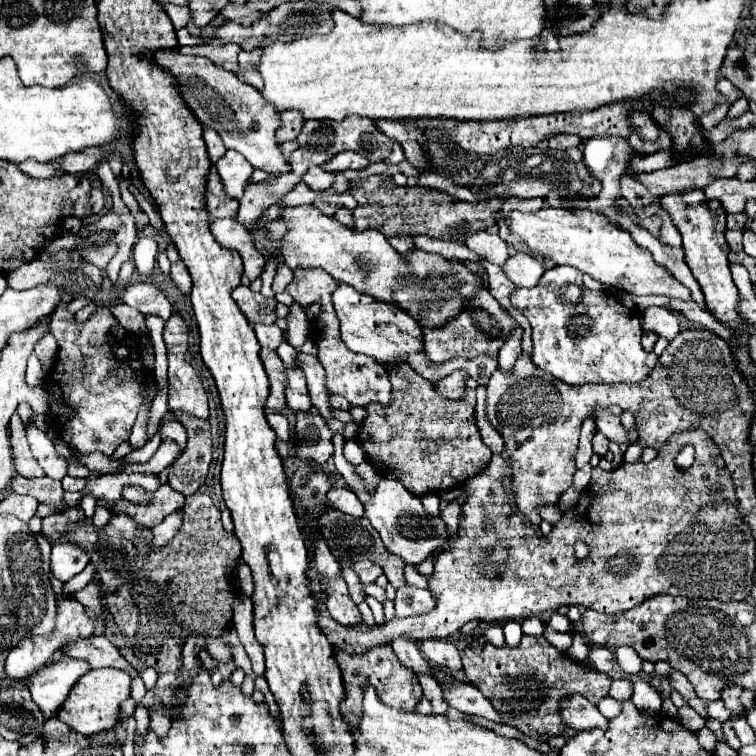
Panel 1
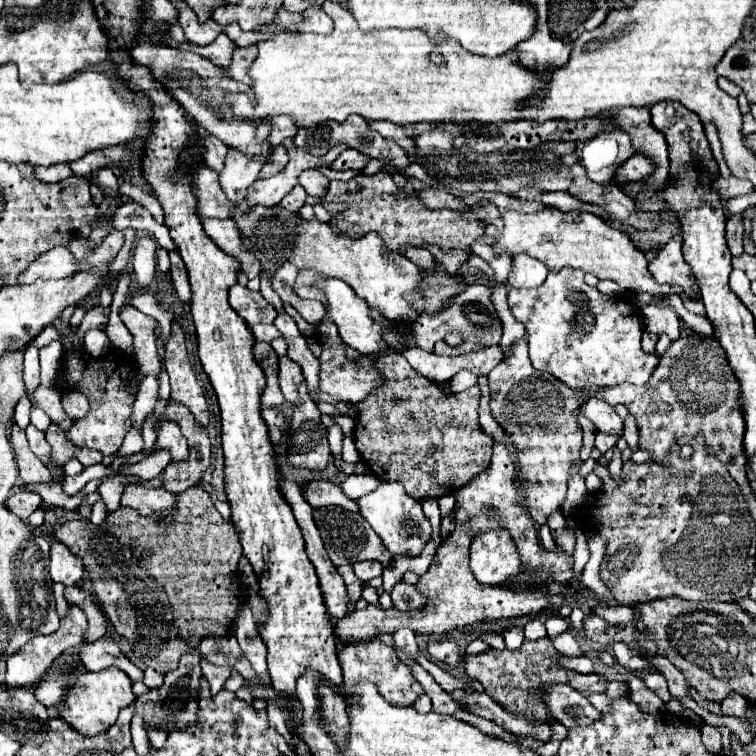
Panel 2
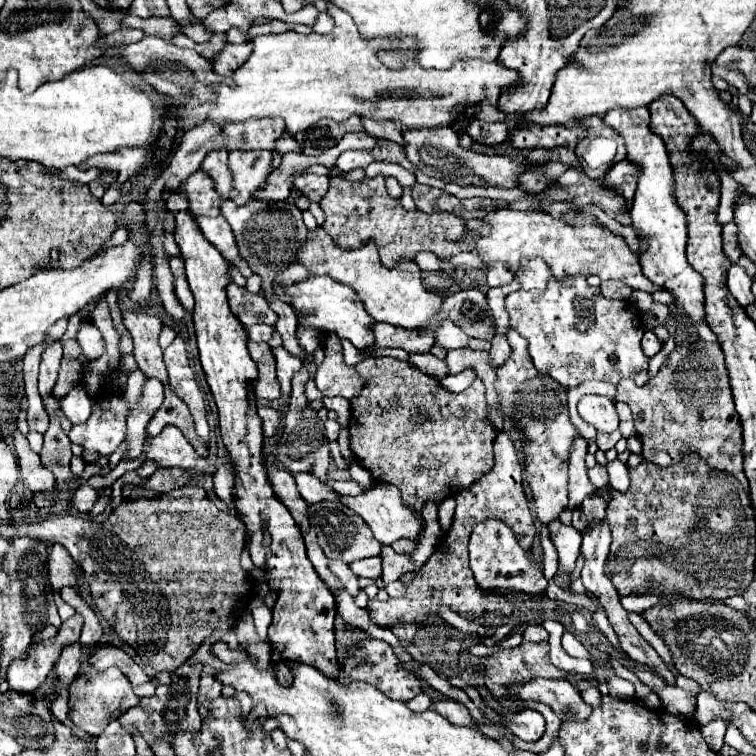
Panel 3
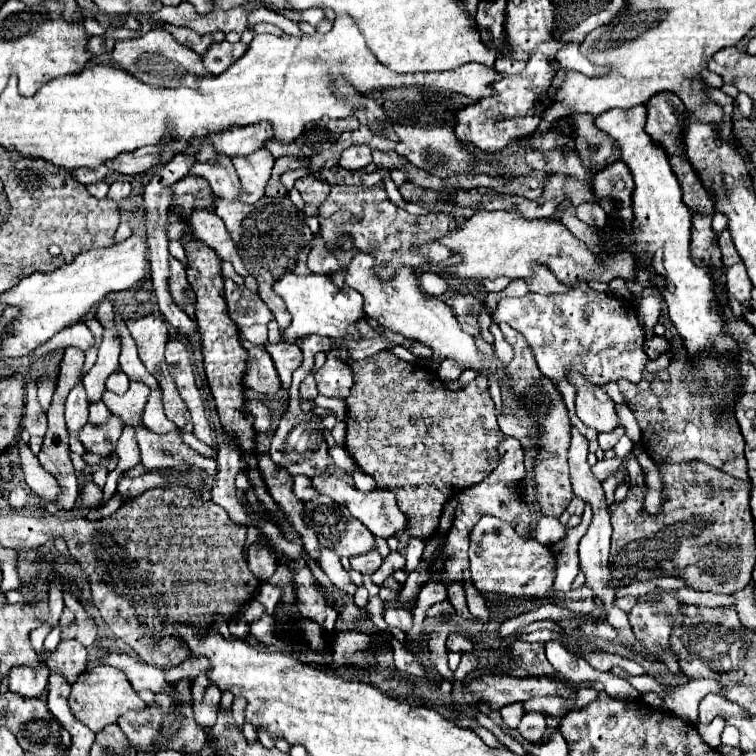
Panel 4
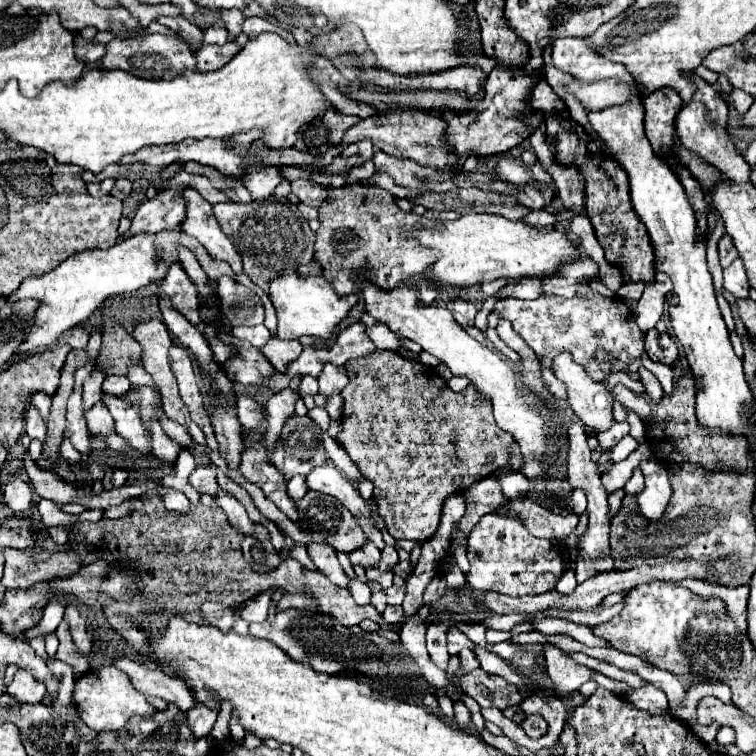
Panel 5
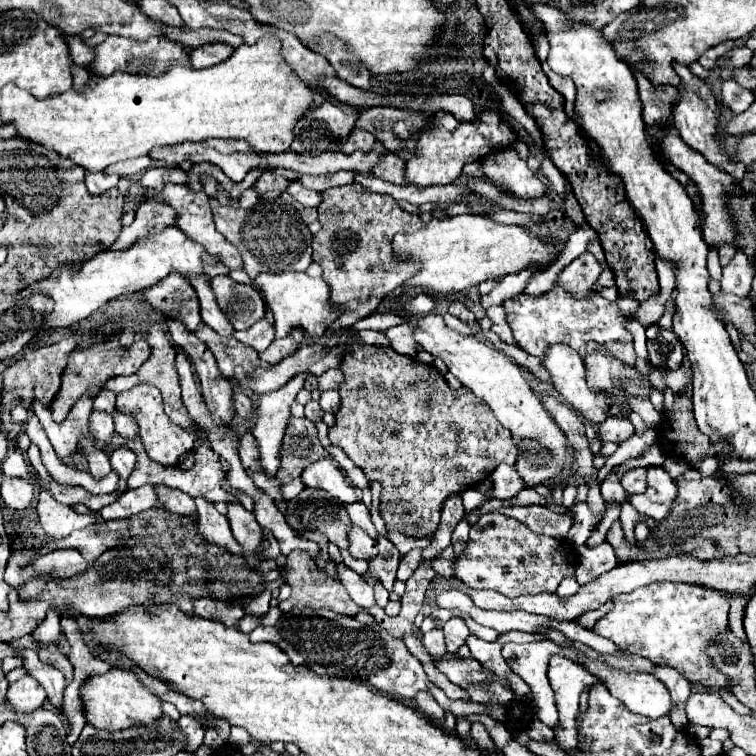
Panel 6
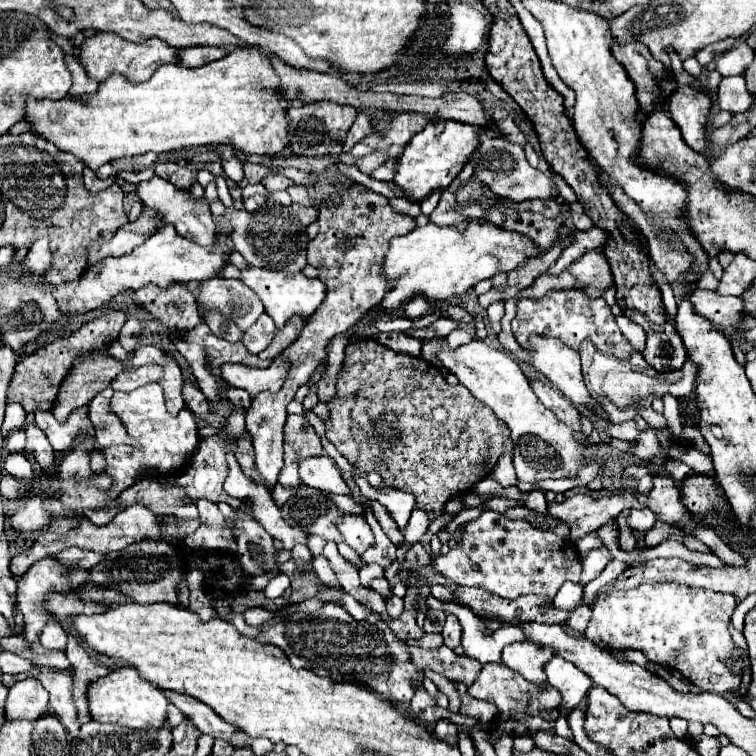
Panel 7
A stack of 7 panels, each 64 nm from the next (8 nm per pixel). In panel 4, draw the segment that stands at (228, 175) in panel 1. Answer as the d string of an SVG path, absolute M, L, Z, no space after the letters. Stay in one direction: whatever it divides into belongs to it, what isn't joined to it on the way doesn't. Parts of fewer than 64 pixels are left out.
M265 148L252 152L250 156L234 156L234 168L238 172L242 190L238 200L246 204L254 204L264 196L264 188L268 184L275 163L272 154Z

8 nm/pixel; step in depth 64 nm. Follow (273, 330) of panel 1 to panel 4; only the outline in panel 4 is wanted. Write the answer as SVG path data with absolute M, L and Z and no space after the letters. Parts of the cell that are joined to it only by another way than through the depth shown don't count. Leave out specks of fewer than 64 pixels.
M252 326L252 328L242 328L240 330L242 338L250 340L252 344L266 344L268 342L268 330L266 326Z

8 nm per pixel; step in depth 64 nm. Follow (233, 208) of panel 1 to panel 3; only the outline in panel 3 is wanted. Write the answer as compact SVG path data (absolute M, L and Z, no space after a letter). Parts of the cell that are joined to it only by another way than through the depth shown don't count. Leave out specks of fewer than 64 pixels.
M198 170L194 172L182 186L180 190L182 194L188 196L190 202L190 214L192 216L218 216L220 208L218 208L218 192L214 188L212 178Z

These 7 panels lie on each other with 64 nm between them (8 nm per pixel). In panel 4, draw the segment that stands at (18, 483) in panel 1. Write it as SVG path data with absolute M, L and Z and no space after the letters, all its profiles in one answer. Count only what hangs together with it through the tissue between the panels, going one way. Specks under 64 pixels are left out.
M86 482L86 486L80 490L78 504L82 508L96 508L100 506L100 500L102 500L102 490L94 482Z

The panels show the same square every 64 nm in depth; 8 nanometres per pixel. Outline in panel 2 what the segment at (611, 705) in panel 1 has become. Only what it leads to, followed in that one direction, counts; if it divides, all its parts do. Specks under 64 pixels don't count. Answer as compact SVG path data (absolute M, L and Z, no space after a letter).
M596 694L596 696L590 696L588 700L590 700L590 702L592 702L592 706L594 706L596 710L600 710L602 714L604 714L604 712L606 712L606 714L610 714L610 712L612 712L612 706L610 706L610 704L612 704L612 700L610 700L606 694Z

